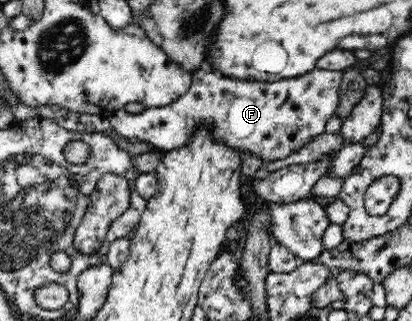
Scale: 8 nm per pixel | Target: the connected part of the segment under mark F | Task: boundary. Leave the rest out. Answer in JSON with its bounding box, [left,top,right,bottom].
[108,67,342,162]

